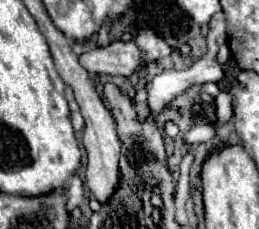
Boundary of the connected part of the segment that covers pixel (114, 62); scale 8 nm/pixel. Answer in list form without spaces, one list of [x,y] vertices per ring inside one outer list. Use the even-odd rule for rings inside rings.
[[[114,41],[104,49],[92,49],[78,57],[80,65],[90,73],[104,73],[104,75],[124,75],[130,77],[138,71],[140,49],[134,41]]]

